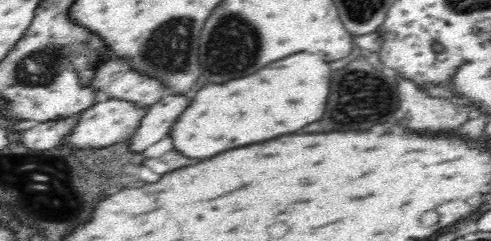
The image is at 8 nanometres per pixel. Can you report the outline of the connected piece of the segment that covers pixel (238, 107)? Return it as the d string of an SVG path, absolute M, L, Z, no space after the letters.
M309 52L271 62L265 70L225 84L205 86L173 126L175 148L185 156L211 158L221 152L297 132L325 116L331 94L331 66Z

